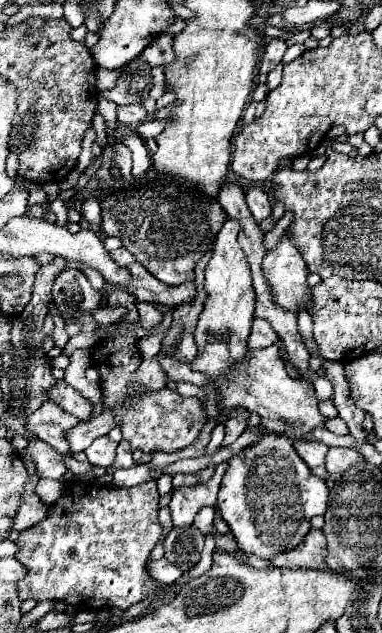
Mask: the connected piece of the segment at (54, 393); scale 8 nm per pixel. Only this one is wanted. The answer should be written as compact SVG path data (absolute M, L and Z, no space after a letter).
M57 380L49 390L47 390L51 400L57 400L57 404L61 404L61 408L73 416L77 416L79 420L87 420L93 406L81 396L81 392L77 392L75 388L71 388L65 380Z

